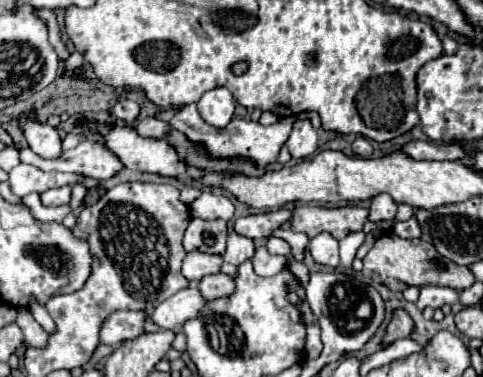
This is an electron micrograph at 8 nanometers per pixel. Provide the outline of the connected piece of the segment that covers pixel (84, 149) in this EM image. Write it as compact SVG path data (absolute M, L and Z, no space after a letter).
M84 138L76 148L64 150L60 158L44 160L38 154L34 154L28 146L18 150L20 162L38 166L42 170L58 170L58 172L82 172L88 178L94 180L108 180L116 176L124 164L100 142Z

